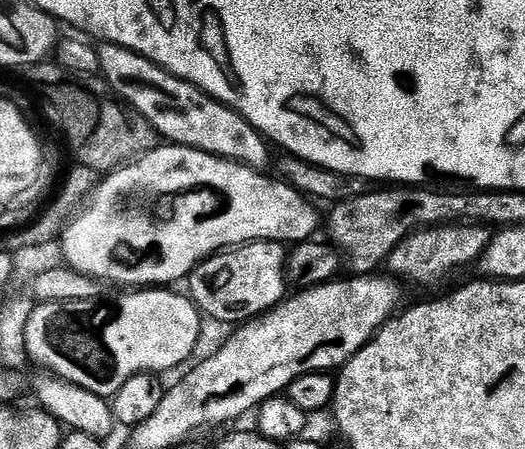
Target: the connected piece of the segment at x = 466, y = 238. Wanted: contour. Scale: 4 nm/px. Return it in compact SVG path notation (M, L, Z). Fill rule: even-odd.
M440 224L422 228L399 243L387 259L385 267L392 276L407 279L414 284L418 279L435 279L435 275L449 275L460 265L478 262L484 249L491 244L492 232L482 224Z

